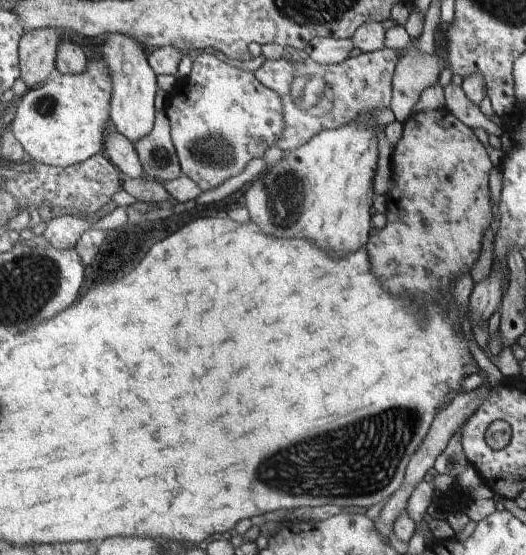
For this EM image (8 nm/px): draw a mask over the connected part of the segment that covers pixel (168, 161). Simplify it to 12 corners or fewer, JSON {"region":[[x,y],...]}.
{"region":[[156,112],[155,128],[134,144],[150,179],[181,175],[171,120]]}

